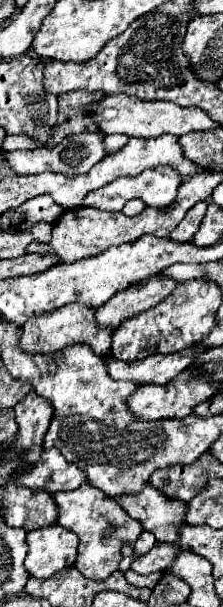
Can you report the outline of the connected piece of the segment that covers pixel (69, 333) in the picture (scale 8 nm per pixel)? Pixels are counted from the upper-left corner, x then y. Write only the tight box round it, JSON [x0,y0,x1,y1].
[20,304,112,356]

